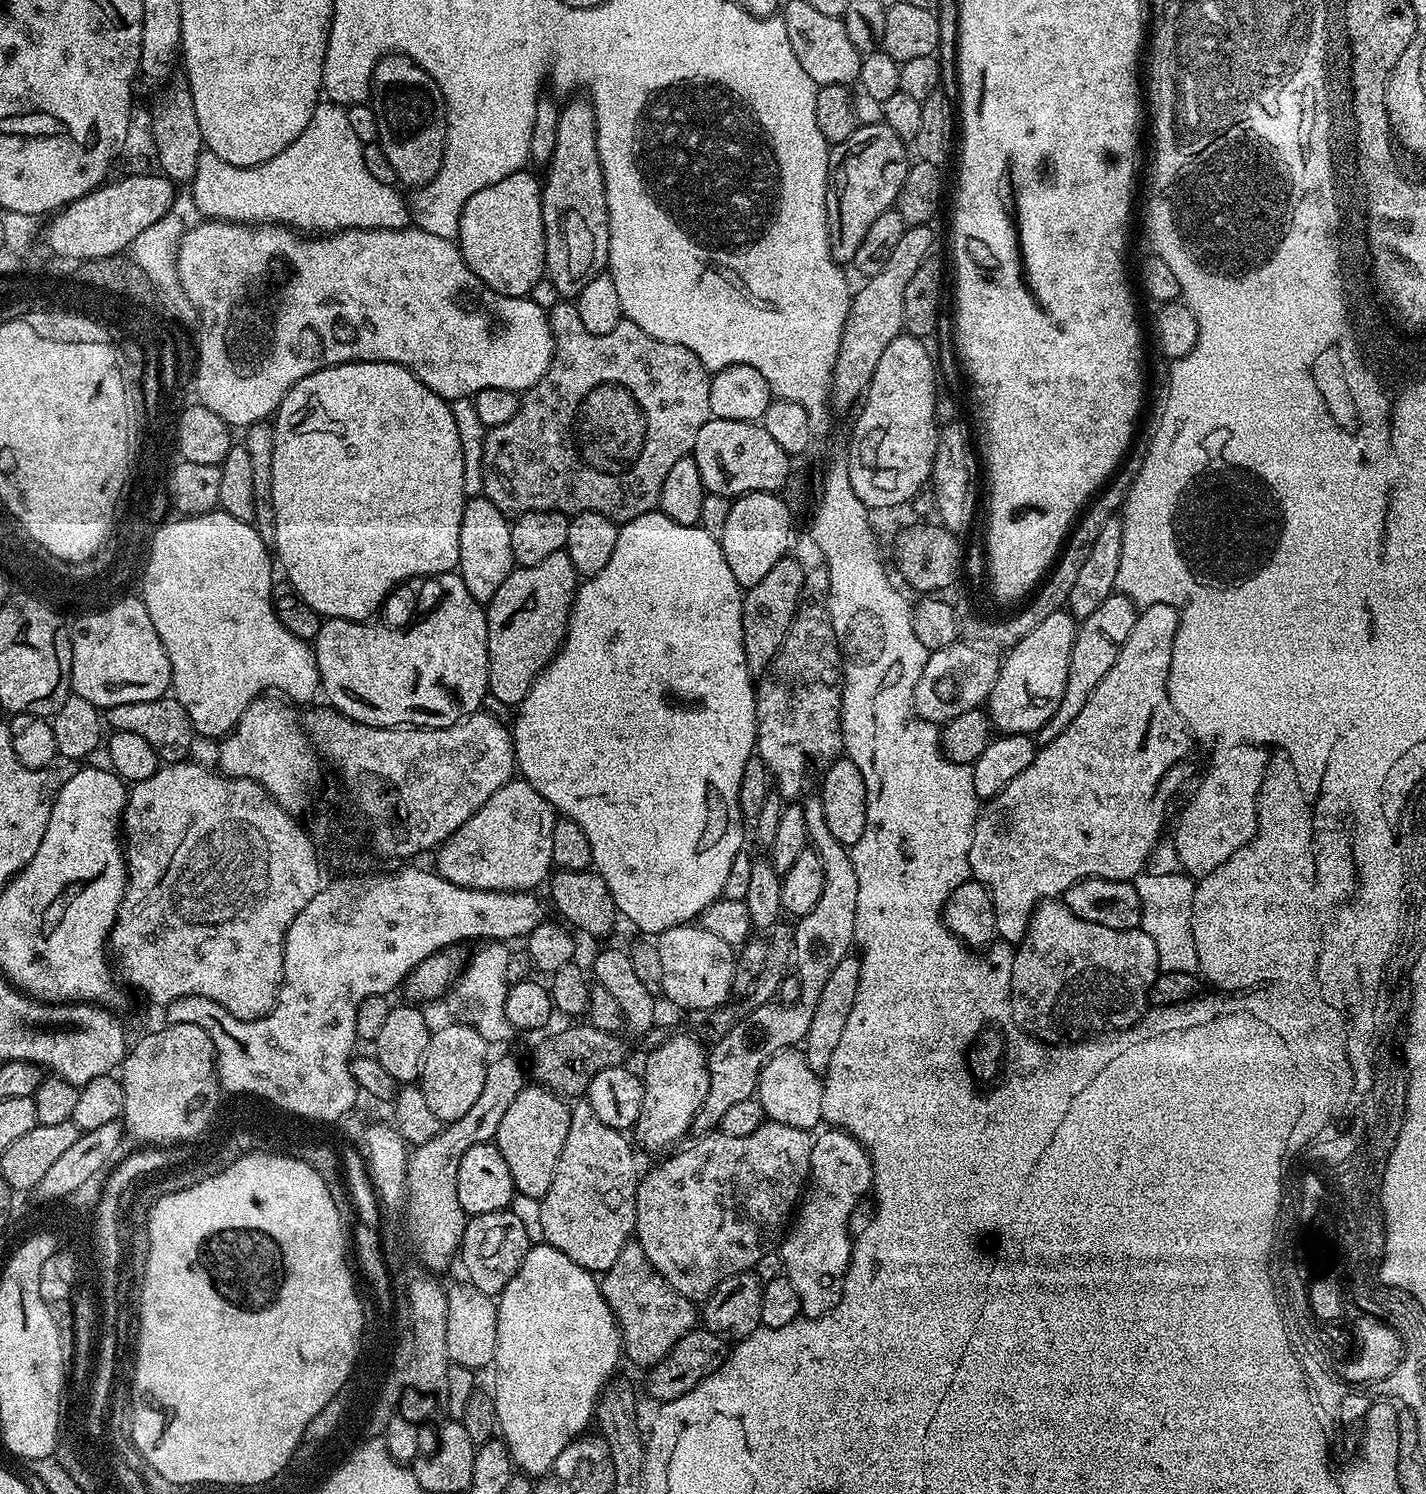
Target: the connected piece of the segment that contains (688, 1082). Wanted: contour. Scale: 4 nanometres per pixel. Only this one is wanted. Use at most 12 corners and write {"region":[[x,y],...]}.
{"region":[[699,1035],[649,1051],[634,1135],[667,1153],[710,1090]]}

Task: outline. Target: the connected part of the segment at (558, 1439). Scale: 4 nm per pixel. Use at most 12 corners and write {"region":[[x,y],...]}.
{"region":[[533,1243],[496,1300],[496,1423],[535,1478],[622,1361],[597,1277]]}

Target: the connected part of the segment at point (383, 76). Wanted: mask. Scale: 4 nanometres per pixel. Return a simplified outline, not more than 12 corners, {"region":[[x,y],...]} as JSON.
{"region":[[408,56],[370,74],[380,149],[402,185],[444,161],[448,111]]}

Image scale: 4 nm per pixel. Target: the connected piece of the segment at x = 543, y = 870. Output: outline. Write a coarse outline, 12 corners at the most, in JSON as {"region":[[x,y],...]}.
{"region":[[522,778],[443,841],[463,888],[536,890],[557,817]]}

